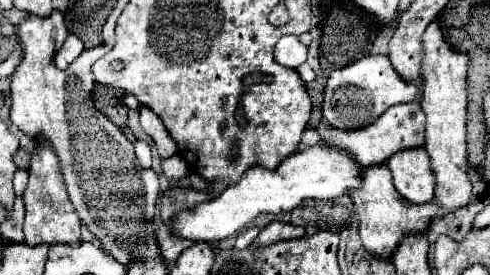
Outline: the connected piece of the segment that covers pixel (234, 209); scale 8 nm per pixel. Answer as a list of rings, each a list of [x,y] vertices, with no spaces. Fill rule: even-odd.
[[[324,144],[288,156],[274,170],[256,164],[248,168],[236,184],[228,186],[216,198],[176,212],[170,220],[170,232],[178,238],[188,238],[192,242],[220,242],[242,232],[246,226],[250,226],[250,222],[254,222],[262,214],[290,212],[304,198],[334,200],[346,194],[348,190],[360,184],[360,172],[356,170],[360,170],[360,166],[350,154]]]

